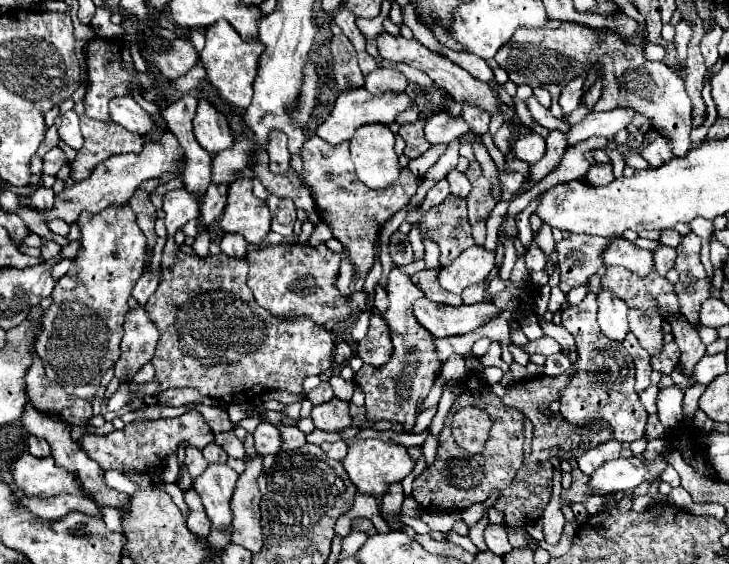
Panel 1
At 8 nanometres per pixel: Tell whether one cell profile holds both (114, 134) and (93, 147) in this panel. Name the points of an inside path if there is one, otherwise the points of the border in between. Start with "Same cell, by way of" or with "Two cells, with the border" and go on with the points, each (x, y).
Same cell, by way of (105, 143)

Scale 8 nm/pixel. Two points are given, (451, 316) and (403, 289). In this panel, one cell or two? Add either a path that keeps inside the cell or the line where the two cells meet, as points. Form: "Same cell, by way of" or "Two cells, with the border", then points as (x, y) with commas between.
Two cells, with the border (425, 298), (419, 298), (413, 304), (413, 312), (418, 323), (435, 338)

